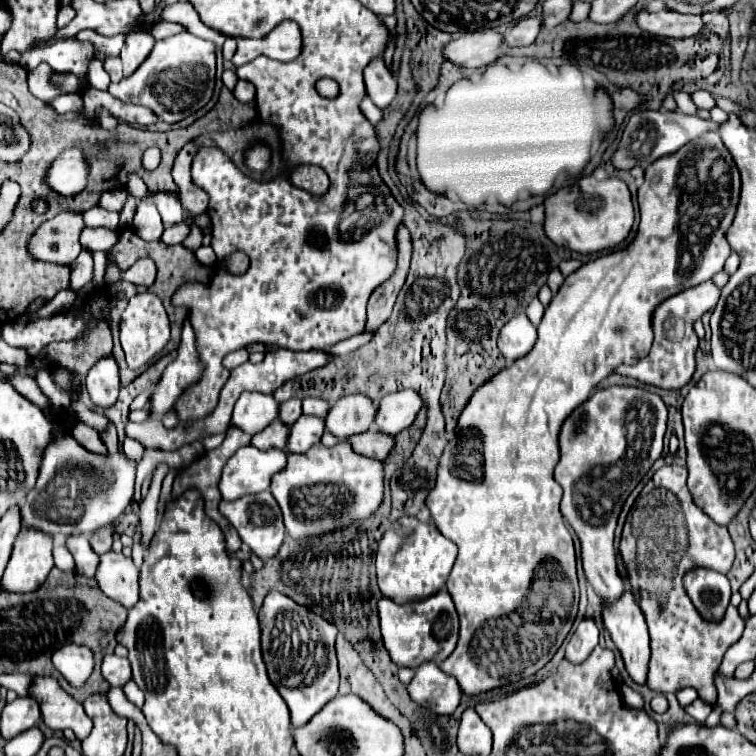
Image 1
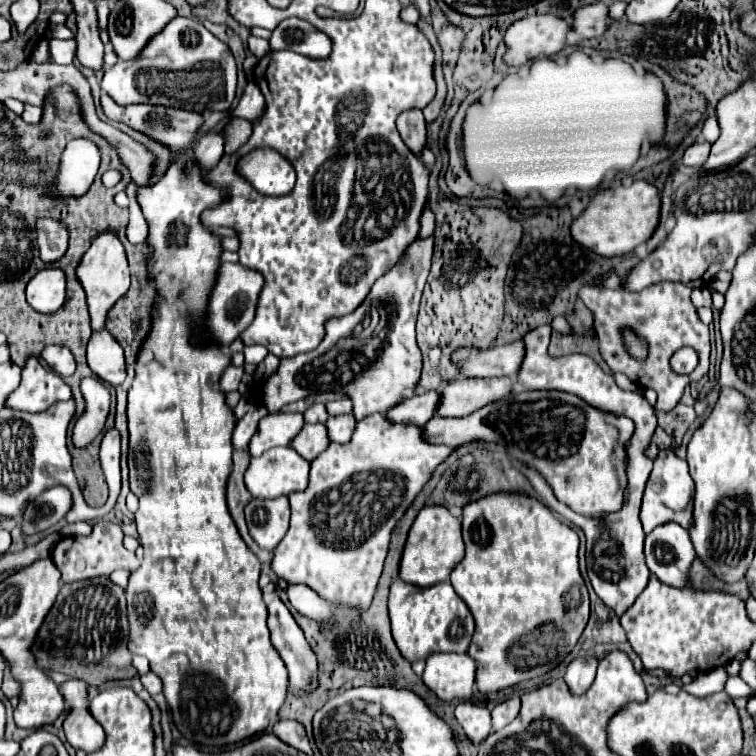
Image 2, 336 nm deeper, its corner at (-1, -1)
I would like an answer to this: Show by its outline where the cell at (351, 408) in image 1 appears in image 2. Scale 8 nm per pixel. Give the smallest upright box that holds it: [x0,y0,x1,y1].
[386,390,440,426]

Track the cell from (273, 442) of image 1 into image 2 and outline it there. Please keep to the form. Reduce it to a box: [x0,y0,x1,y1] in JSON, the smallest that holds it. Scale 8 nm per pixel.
[290,424,330,460]

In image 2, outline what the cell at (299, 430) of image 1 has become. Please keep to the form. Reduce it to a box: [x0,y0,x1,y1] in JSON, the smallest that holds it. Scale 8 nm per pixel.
[326,414,356,444]

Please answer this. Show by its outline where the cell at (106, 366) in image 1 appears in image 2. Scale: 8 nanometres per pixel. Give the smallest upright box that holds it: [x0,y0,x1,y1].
[88,328,126,386]

